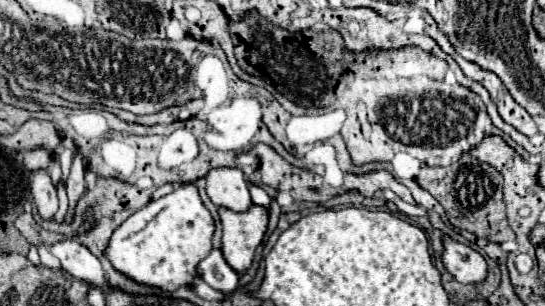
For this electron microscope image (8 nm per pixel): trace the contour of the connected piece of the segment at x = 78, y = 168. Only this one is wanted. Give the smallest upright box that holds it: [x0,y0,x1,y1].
[66,150,86,220]

